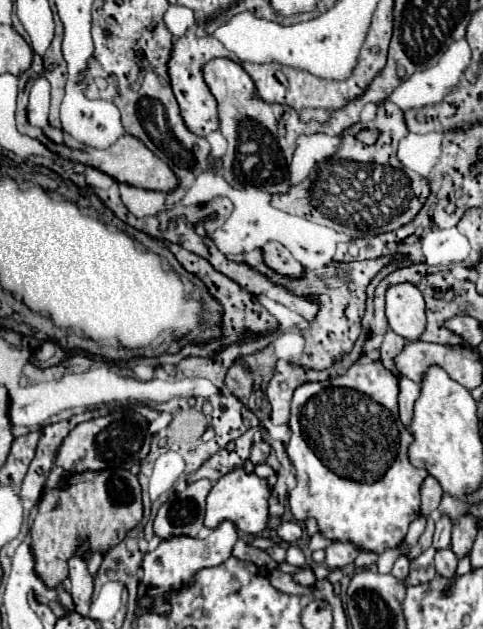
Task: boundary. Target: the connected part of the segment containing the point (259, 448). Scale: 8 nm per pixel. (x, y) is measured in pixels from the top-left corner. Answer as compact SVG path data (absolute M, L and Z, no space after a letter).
M257 441L253 447L251 447L251 461L257 465L257 463L263 463L265 459L267 459L267 455L269 455L269 451L271 451L271 447L269 447L269 443L267 441Z

